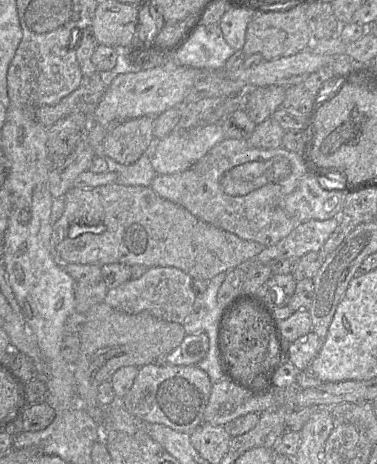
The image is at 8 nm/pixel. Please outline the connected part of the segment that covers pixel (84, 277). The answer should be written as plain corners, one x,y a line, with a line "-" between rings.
68,263
66,272
75,282
75,310
85,314
93,306
104,302
108,290
96,264

